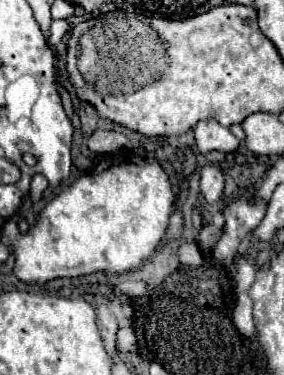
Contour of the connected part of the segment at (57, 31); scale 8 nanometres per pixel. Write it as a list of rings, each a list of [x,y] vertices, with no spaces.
[[[55,20],[49,28],[49,46],[53,48],[65,36],[67,30],[69,30],[69,24],[65,20]]]

